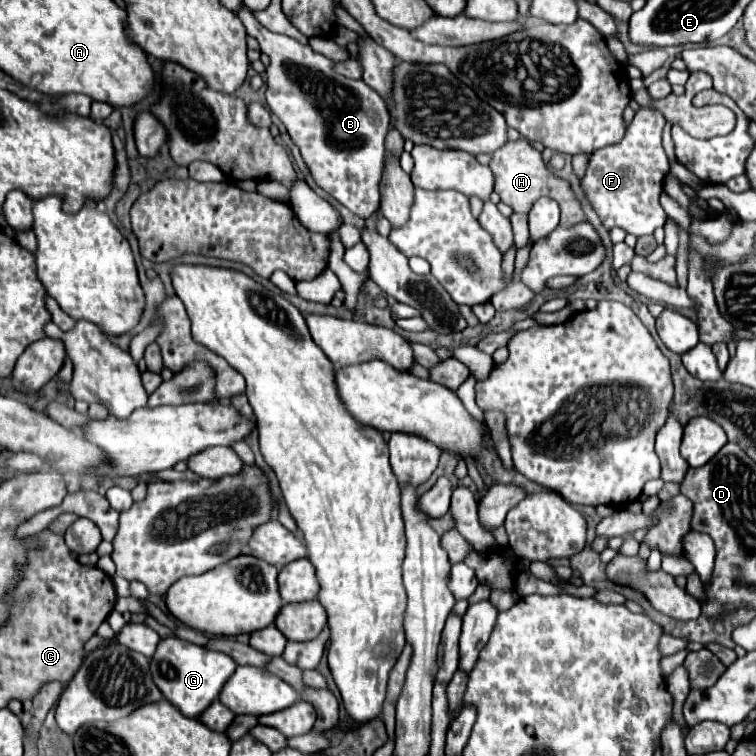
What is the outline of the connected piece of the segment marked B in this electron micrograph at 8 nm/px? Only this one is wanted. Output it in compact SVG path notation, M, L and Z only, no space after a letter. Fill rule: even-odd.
M240 9L238 17L246 33L258 39L260 51L270 57L270 67L266 69L266 101L272 113L284 123L292 141L300 147L312 177L352 213L362 219L370 217L380 207L378 181L384 161L384 137L390 129L384 99L362 79L346 79L334 73L334 63L314 53L310 45L302 45L296 39L258 25L250 9Z

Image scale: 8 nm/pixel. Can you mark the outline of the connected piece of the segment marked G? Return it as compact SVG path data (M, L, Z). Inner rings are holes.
M168 637L158 643L158 649L150 661L150 671L162 695L186 717L198 719L210 707L210 703L218 699L224 683L236 671L236 663L218 651L208 651L178 637Z

